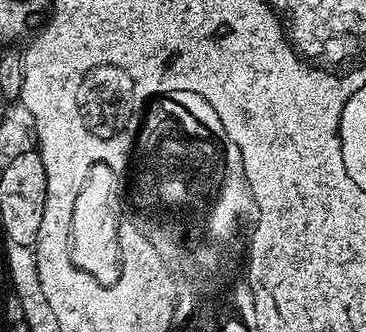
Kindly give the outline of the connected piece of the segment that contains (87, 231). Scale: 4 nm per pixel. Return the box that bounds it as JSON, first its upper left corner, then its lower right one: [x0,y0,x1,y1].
[70,164,123,288]

